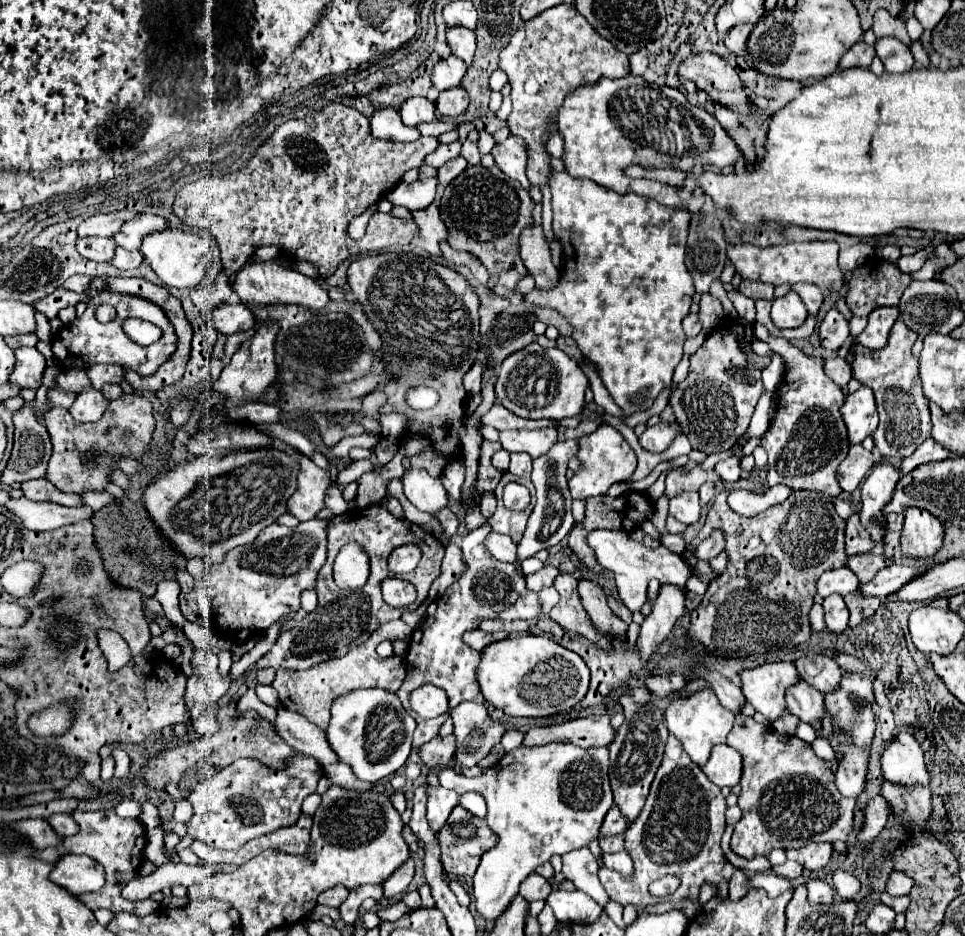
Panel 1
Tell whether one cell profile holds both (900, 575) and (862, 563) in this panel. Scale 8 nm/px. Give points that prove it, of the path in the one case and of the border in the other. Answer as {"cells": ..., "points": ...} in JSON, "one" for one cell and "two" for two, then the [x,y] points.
{"cells":"two","points":[[860,584],[870,582],[882,568],[891,566],[893,563]]}

